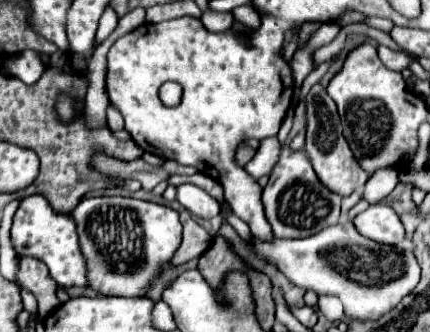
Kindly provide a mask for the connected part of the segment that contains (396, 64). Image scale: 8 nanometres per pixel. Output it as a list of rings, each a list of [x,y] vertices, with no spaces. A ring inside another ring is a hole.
[[[377,46],[377,52],[379,52],[381,62],[383,62],[387,68],[397,70],[397,72],[401,72],[403,68],[407,68],[407,66],[409,66],[409,62],[413,62],[413,60],[411,60],[407,54],[395,52],[395,50],[387,48],[387,46]]]

